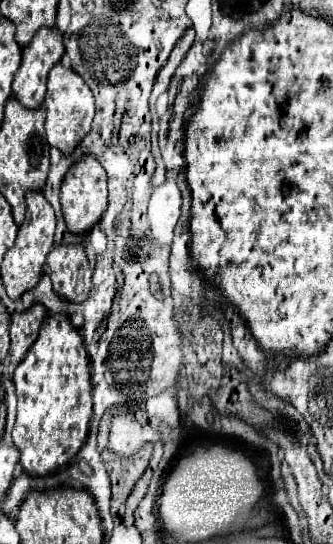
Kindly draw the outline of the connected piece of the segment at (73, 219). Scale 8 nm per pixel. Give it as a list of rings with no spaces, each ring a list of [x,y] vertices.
[[[87,156],[69,168],[61,184],[61,206],[67,230],[75,236],[89,234],[91,228],[101,220],[103,212],[107,210],[107,176],[95,158]]]

